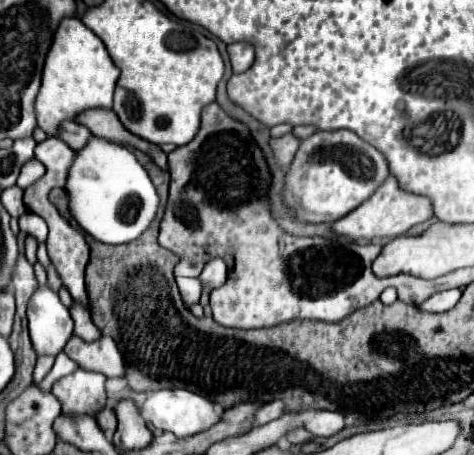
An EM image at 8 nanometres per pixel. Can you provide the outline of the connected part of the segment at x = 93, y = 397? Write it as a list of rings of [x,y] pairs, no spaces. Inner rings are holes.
[[[78,367],[74,373],[58,379],[52,387],[52,393],[62,403],[62,413],[96,415],[102,405],[106,405],[104,381],[106,377],[102,373]]]

